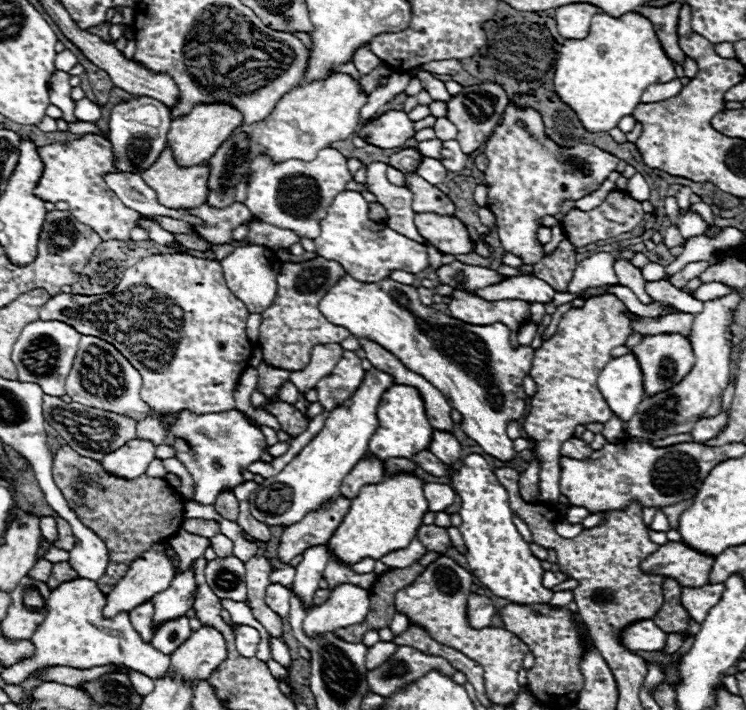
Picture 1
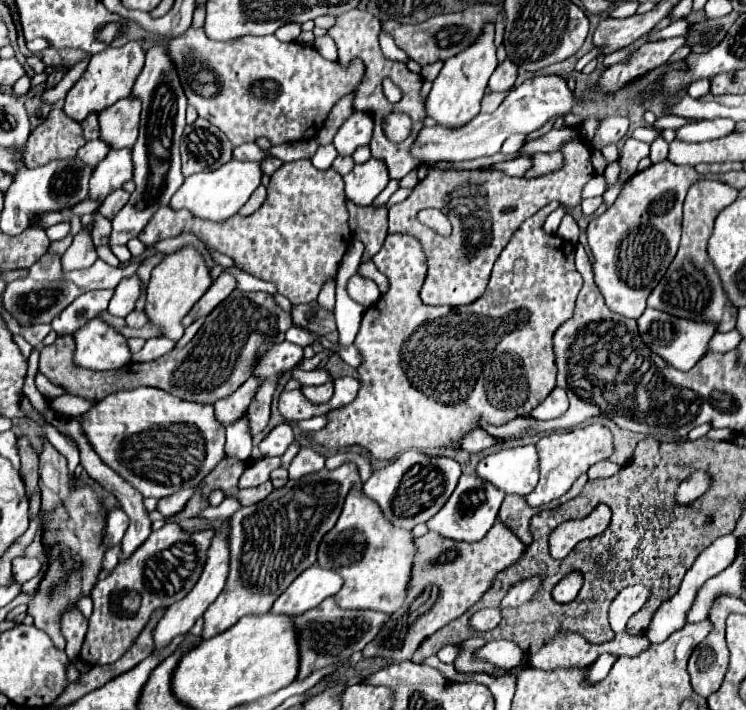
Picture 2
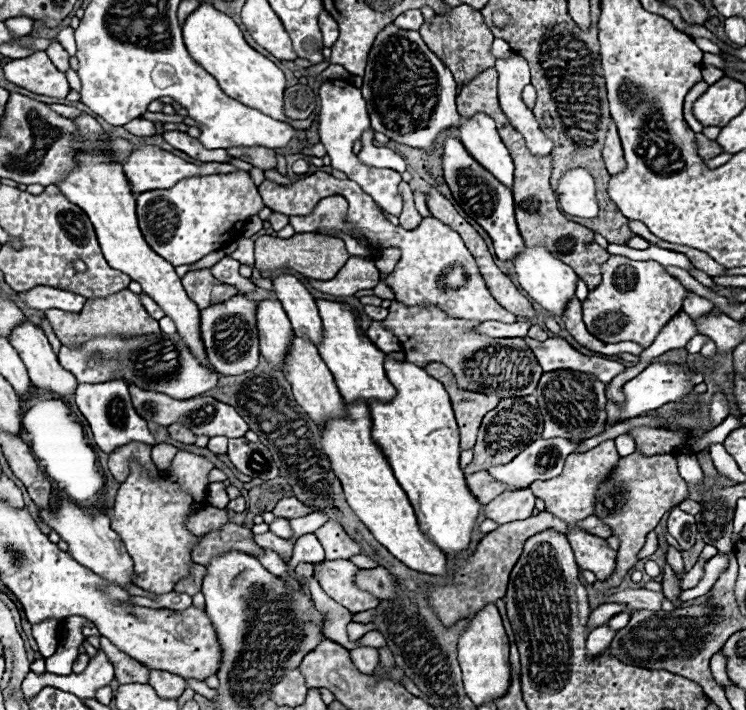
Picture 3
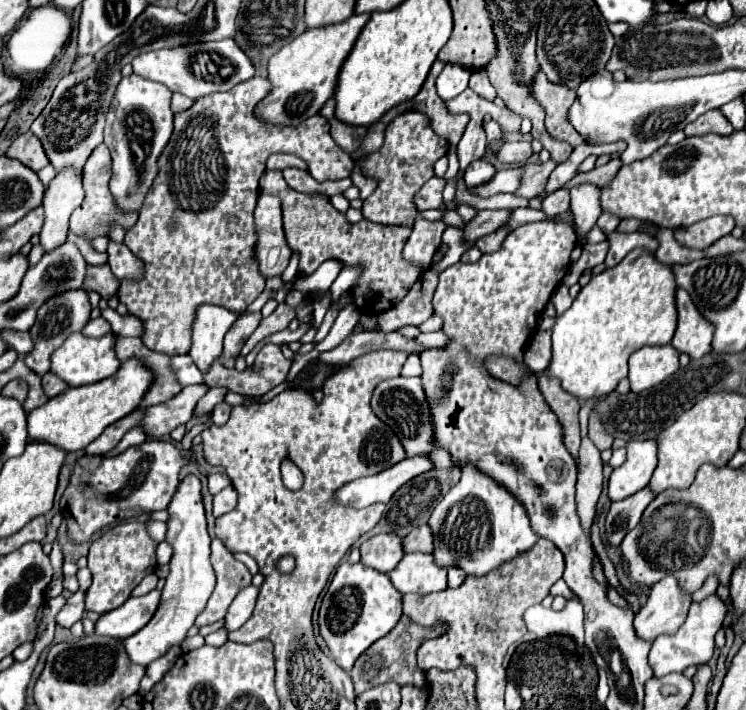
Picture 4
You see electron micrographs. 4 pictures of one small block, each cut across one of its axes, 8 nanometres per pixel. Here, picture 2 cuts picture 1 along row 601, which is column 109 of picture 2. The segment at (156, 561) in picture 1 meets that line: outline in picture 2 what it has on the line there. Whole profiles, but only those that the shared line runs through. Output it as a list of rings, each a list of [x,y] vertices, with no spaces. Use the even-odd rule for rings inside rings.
[[[132,98],[118,100],[100,112],[100,140],[112,150],[132,148],[138,138],[140,102]]]

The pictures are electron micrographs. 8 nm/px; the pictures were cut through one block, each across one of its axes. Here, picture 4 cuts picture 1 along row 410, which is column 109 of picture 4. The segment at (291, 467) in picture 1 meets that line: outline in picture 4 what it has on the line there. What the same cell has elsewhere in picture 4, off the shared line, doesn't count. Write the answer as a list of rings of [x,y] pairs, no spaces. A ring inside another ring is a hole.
[[[76,332],[68,336],[68,340],[52,354],[52,372],[58,374],[68,382],[68,386],[84,386],[84,384],[94,384],[100,382],[120,368],[120,360],[116,358],[114,352],[114,342],[116,334],[108,332],[108,336],[102,338],[88,338],[82,332]]]

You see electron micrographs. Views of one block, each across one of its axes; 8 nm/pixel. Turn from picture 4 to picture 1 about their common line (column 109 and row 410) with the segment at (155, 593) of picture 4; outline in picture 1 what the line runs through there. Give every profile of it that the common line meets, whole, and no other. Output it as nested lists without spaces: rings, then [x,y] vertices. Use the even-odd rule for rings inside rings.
[[[630,352],[610,360],[598,376],[598,388],[610,410],[620,420],[630,420],[644,398],[642,370],[636,356]]]

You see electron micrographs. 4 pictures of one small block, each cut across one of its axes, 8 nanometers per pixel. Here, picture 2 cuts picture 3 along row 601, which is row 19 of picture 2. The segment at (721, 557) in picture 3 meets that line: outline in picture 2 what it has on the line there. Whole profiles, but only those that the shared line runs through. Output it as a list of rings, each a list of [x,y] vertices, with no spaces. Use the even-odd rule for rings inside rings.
[[[680,18],[680,20],[676,20],[676,22],[672,22],[670,26],[654,32],[648,40],[662,40],[662,38],[672,38],[672,36],[684,36],[684,34],[688,32],[688,26],[690,26],[690,24],[692,24],[692,22],[690,22],[688,18]]]

